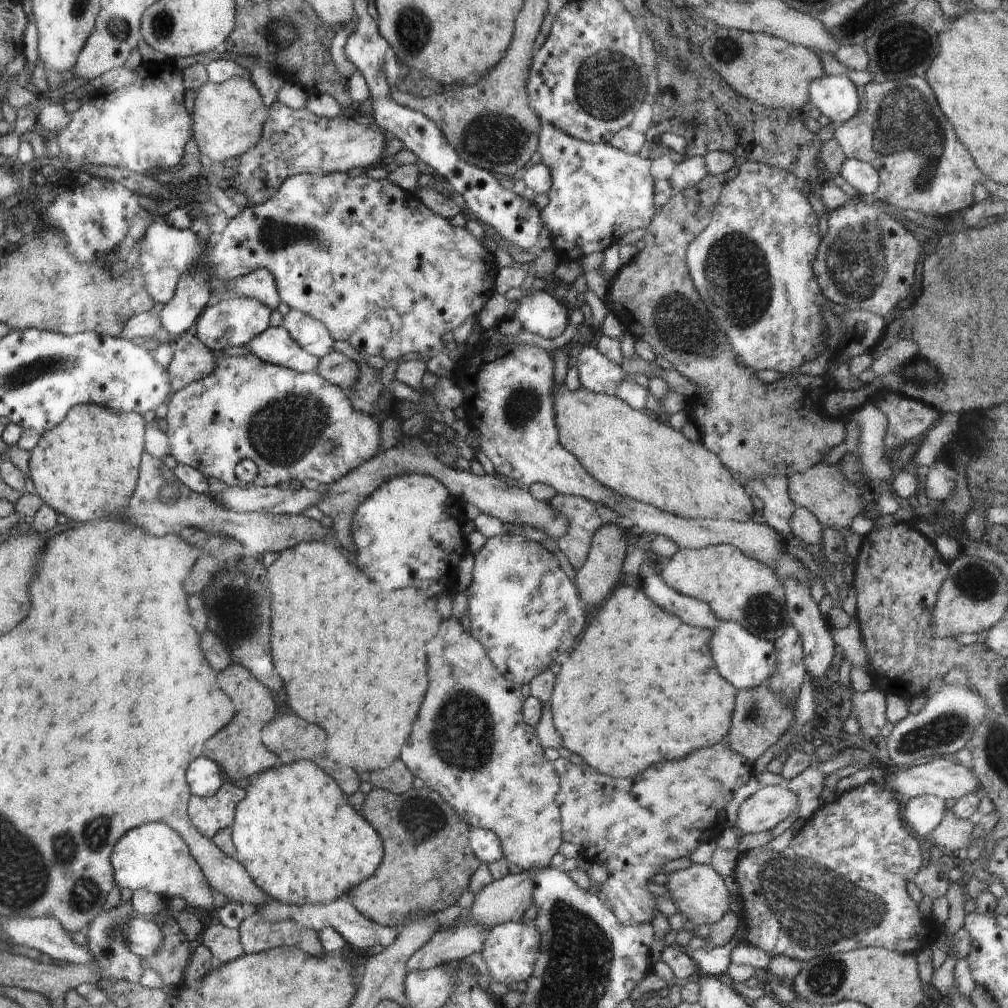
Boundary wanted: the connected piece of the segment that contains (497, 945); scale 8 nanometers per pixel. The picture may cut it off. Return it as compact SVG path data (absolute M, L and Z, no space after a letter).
M512 921L493 926L481 952L490 970L489 978L507 986L512 982L527 981L534 972L540 942L541 934L534 921Z

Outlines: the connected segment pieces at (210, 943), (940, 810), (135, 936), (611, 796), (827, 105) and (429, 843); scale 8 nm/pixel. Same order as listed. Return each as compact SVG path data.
M216 920L206 921L200 938L219 964L229 963L245 953L239 939L239 929L228 928Z
M934 795L910 799L904 808L905 822L908 822L920 836L929 835L940 824L947 810L944 801Z
M134 915L129 926L128 942L131 950L140 958L154 954L155 948L162 942L160 927L149 918Z
M724 737L718 744L710 746L710 748L702 748L702 750L694 750L690 752L686 758L680 760L672 760L672 762L658 762L650 768L646 768L642 774L636 774L634 778L626 777L619 779L599 773L595 768L588 766L586 763L577 759L568 759L559 757L552 762L555 768L555 774L559 776L560 790L556 793L555 801L561 812L561 829L562 838L566 843L572 843L581 847L580 855L589 863L598 863L604 865L607 870L607 879L602 883L601 896L603 897L614 916L623 925L637 925L638 923L648 923L652 920L652 913L658 910L658 905L654 902L654 895L646 889L646 883L651 882L650 879L654 874L659 872L660 866L670 860L682 858L682 856L690 856L693 850L696 850L703 842L716 841L723 830L726 828L726 804L732 800L732 795L741 786L744 786L753 772L753 762L749 762L747 758L735 753L729 745L729 737Z
M824 74L819 79L813 80L809 86L809 100L810 106L815 106L821 114L828 116L835 126L840 126L860 112L858 90L850 77L846 75Z
M426 786L413 787L405 793L395 795L374 787L365 796L362 814L384 842L384 854L376 874L372 878L362 880L360 886L350 890L353 905L367 919L382 926L402 926L405 918L414 911L442 915L443 910L456 904L460 895L468 891L469 880L482 863L469 847L469 834L472 828L436 791Z

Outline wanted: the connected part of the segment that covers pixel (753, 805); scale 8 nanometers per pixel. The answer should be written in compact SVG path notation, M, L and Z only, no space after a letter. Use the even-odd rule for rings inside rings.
M786 785L759 786L754 792L740 805L737 813L735 830L739 834L756 834L757 832L766 832L778 826L790 813L796 812L798 808L798 799L796 794L788 790Z

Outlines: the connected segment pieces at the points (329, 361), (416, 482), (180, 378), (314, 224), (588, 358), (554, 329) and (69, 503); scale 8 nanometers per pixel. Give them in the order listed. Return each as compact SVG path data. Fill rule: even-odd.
M332 349L320 359L316 371L348 394L357 379L358 367L356 361Z
M406 472L381 484L362 501L353 516L351 532L360 566L364 566L368 576L376 580L384 590L418 586L428 596L441 596L446 592L452 594L457 584L458 563L470 554L464 548L470 544L470 540L460 530L460 522L453 520L452 514L456 516L453 504L456 506L456 498L449 490L439 480L424 472L420 474Z
M194 331L181 334L172 347L173 357L167 368L171 393L184 389L191 382L208 377L216 369L213 351Z
M347 173L330 174L297 174L288 177L280 188L263 203L249 205L243 212L232 217L225 230L215 238L211 250L211 264L215 272L224 280L244 276L256 269L266 269L274 277L279 297L290 309L306 313L308 317L318 319L327 326L333 340L344 340L352 345L354 350L368 356L382 356L384 360L402 360L411 356L429 360L449 345L442 341L446 332L454 332L467 318L477 315L495 293L495 278L499 273L495 254L481 246L481 239L474 237L463 227L454 226L443 216L431 210L417 197L413 191L405 191L402 187L388 179L372 179L366 175L354 178Z
M586 347L574 359L581 386L593 393L615 396L615 390L625 380L626 374L619 364L608 359L597 348Z
M546 291L528 293L517 300L514 316L524 330L542 338L559 337L569 324L568 311Z
M92 403L74 405L73 408L69 410L69 414L65 420L53 429L43 432L38 444L31 450L31 457L29 458L29 477L33 480L36 494L38 494L47 505L50 504L58 514L66 514L68 518L72 518L72 520L76 520L76 522L90 522L90 520L94 520L94 518L108 518L108 516L112 516L112 514L118 514L120 508L126 508L126 506L128 506L128 502L130 502L130 498L132 498L132 494L134 494L134 486L136 486L136 480L138 480L138 468L141 468L140 456L144 456L142 454L142 448L144 448L145 444L142 444L142 436L145 436L144 420L138 416L137 412L118 412L112 410L110 407ZM112 430L114 430L114 462L112 462L112 448L110 448L110 446L112 446Z

